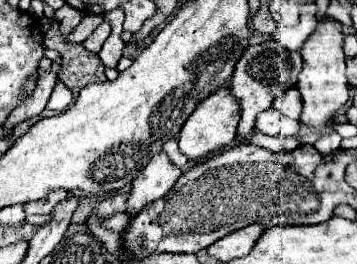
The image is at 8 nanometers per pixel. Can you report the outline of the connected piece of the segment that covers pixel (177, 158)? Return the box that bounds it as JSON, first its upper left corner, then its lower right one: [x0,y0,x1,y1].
[163,138,187,168]

